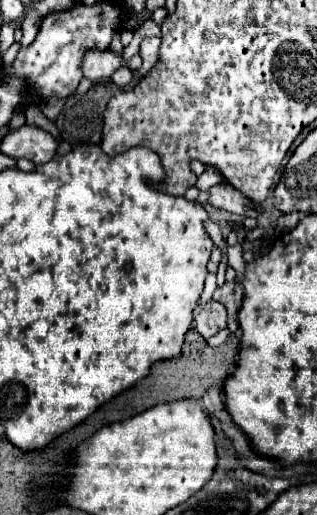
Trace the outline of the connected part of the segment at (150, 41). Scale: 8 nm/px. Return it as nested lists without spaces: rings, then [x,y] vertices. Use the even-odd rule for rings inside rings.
[[[157,36],[145,38],[145,40],[139,44],[139,54],[141,54],[141,58],[143,58],[141,68],[137,70],[139,76],[145,76],[145,74],[153,68],[153,64],[157,62],[157,50],[159,50],[159,44],[161,44],[161,38],[157,38]]]

